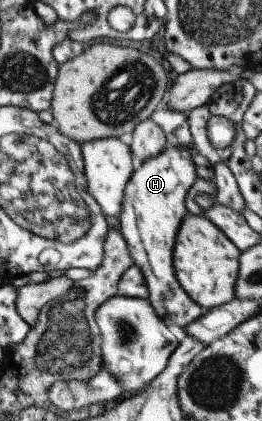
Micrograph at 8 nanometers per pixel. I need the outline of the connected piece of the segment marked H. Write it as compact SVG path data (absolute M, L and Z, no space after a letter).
M176 146L176 148L166 147L160 154L135 164L124 187L122 206L116 216L116 224L124 242L126 242L126 250L132 258L132 265L138 266L140 272L142 272L142 278L144 278L144 284L146 284L146 290L148 290L146 299L154 308L158 318L166 326L172 326L172 324L179 327L186 326L202 315L202 309L204 309L202 306L198 306L196 302L192 302L190 297L182 290L176 277L174 277L174 269L172 268L172 248L177 234L176 230L187 215L184 196L187 194L188 187L194 183L194 179L196 179L196 170L194 170L190 152L186 148L180 148L180 146Z

